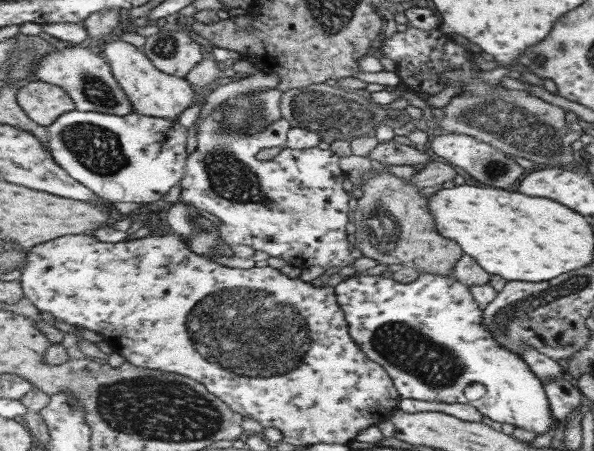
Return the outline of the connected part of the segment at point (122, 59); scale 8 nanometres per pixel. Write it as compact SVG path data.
M114 37L105 45L102 55L112 67L114 78L133 102L135 113L178 121L179 116L195 104L198 90L185 77L162 72L142 48Z

